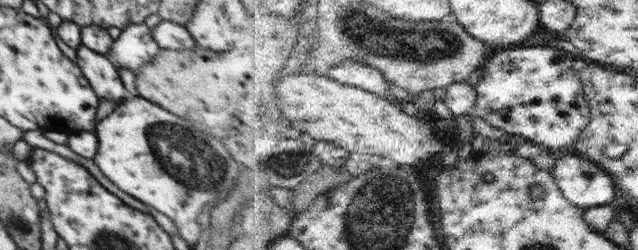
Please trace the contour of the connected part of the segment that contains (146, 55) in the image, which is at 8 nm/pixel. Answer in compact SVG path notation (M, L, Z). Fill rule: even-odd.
M145 23L128 24L121 31L107 57L116 67L124 66L138 75L138 65L150 61L160 47L152 39L152 30Z

